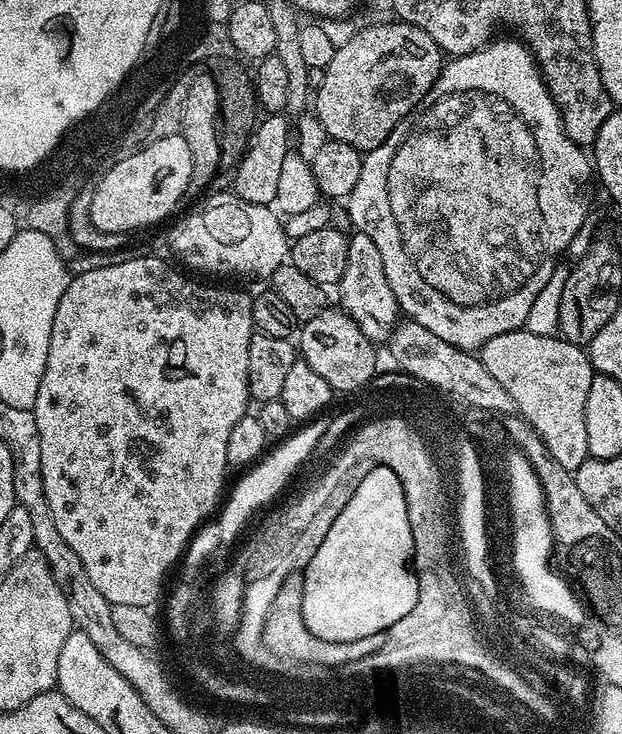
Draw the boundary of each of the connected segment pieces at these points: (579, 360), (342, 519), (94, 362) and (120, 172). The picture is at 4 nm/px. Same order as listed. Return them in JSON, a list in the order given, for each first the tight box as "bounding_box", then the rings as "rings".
[{"bounding_box":[478,330,594,473],"rings":[[[526,330],[498,334],[498,338],[490,338],[478,350],[478,355],[486,370],[502,384],[506,393],[514,400],[516,412],[546,442],[546,450],[554,454],[554,459],[566,470],[575,473],[582,462],[590,459],[586,446],[586,394],[590,394],[590,382],[594,375],[588,353],[581,345],[571,344],[559,335],[543,336],[530,334]]]},{"bounding_box":[302,470,422,643],"rings":[[[374,470],[372,476],[366,476],[359,483],[358,488],[354,490],[353,496],[343,506],[337,517],[332,519],[332,525],[326,538],[322,538],[322,546],[318,546],[318,554],[314,554],[314,558],[310,558],[308,567],[304,569],[304,593],[302,594],[302,618],[304,624],[310,630],[310,634],[316,635],[326,642],[334,643],[352,643],[355,640],[366,639],[370,636],[378,635],[395,629],[397,625],[404,622],[411,610],[416,607],[422,589],[420,589],[420,580],[412,573],[414,569],[414,557],[412,555],[412,531],[410,530],[410,518],[407,517],[406,494],[403,486],[396,480],[392,470]]]},{"bounding_box":[32,256,254,608],"rings":[[[132,256],[129,260],[118,261],[117,264],[104,264],[101,268],[88,268],[85,272],[78,273],[77,276],[75,273],[69,279],[66,290],[62,294],[62,302],[58,302],[58,310],[54,310],[54,326],[50,330],[50,350],[46,354],[46,370],[42,374],[42,386],[38,386],[38,398],[32,407],[32,413],[38,422],[38,438],[42,442],[42,486],[46,490],[46,502],[50,506],[54,526],[58,526],[58,530],[62,534],[62,538],[66,538],[70,550],[74,550],[74,554],[78,554],[78,558],[86,566],[86,574],[90,574],[90,582],[94,582],[98,594],[102,594],[102,598],[106,598],[111,605],[121,604],[122,606],[142,606],[143,608],[155,605],[155,600],[160,596],[160,587],[164,584],[164,575],[172,567],[174,569],[177,567],[193,533],[217,511],[218,505],[221,503],[220,491],[224,488],[224,475],[229,475],[230,472],[226,458],[226,442],[230,438],[230,430],[234,430],[234,425],[238,423],[238,418],[242,418],[249,411],[248,367],[250,366],[250,338],[254,331],[253,297],[239,292],[236,288],[215,288],[212,284],[199,284],[198,281],[191,280],[191,278],[196,278],[188,276],[175,272],[166,261],[159,260],[156,256]]]},{"bounding_box":[90,136,190,234],"rings":[[[183,136],[158,138],[152,144],[131,154],[128,158],[114,165],[91,189],[90,218],[98,230],[106,230],[113,234],[132,232],[135,228],[148,228],[159,220],[164,220],[176,208],[176,203],[184,200],[184,191],[190,182],[190,146],[186,146]]]}]

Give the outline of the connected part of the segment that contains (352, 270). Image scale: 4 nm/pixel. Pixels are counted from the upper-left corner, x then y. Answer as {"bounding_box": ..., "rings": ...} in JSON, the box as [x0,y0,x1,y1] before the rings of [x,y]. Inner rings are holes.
{"bounding_box":[338,231,402,342],"rings":[[[357,231],[348,236],[346,270],[340,279],[338,291],[340,291],[339,307],[348,313],[348,317],[362,330],[366,339],[373,342],[384,342],[389,339],[402,313],[394,298],[394,290],[390,290],[390,282],[386,282],[382,254],[378,251],[378,246],[374,246],[374,238]]]}

